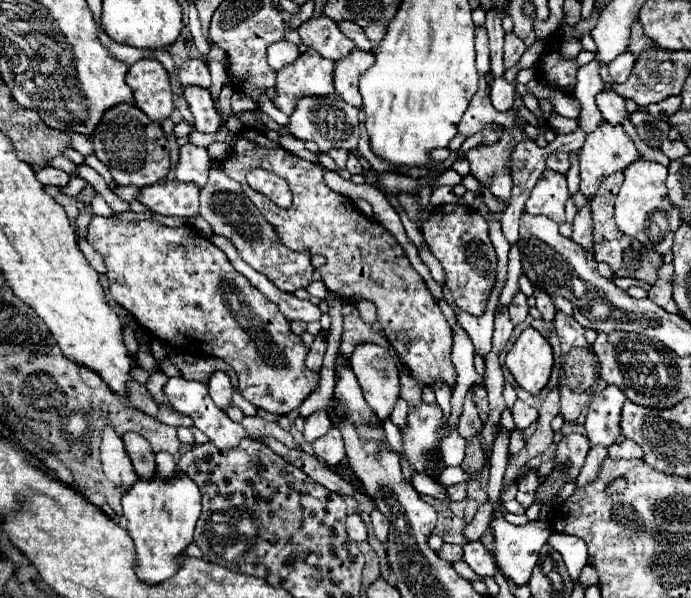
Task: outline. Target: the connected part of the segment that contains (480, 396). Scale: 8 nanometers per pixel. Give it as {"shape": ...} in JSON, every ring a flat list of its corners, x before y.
{"shape":[[480,384,474,386,474,402,476,402,476,408,480,412,482,422,488,422,488,410,490,410,488,408,488,394,486,394,486,390]]}

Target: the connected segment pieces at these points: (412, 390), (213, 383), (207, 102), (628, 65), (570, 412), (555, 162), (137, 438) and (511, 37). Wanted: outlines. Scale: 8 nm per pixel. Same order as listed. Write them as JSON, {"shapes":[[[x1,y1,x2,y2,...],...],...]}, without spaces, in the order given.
{"shapes":[[[400,374,400,396,408,402,408,404,416,404,418,400,422,400,420,396,420,384,410,376,410,374]],[[214,372,208,382,208,388,210,388,210,398,218,408,226,408,228,404,232,404,232,384,226,372]],[[186,86,184,88,184,100,186,100,186,104,194,116,194,128,198,132,216,132,216,128,220,126,220,120,214,112,210,92,204,88]],[[624,52,620,56,616,56,616,60,612,60,612,64,608,64,610,68,610,76,614,82,622,84,628,80,632,68,634,68,634,56,630,52]],[[568,386,560,388,560,394,562,394,562,412,560,414,566,422,572,424,580,416,582,408,588,406,590,394,574,394]],[[558,152,558,154,550,154,546,160,546,168,550,170,558,170,562,174,568,172,570,162,568,162,568,154,566,152]],[[126,432,124,448,126,448,128,458,132,460,132,466,138,474,138,478,142,478,142,480,152,478,156,472,156,462,154,462,154,452,152,452,148,440,144,440,140,434]],[[512,32,506,34,506,38,504,38,504,66,506,68,514,66,522,58,524,52,526,52,526,44,516,34,512,34]]]}

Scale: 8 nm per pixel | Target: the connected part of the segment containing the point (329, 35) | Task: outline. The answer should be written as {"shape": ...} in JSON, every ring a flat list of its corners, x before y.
{"shape":[[320,16,320,18,310,18,306,20,300,28,300,38,306,46,314,48,320,52,324,58,330,60,344,60,344,56,350,56,356,44,348,40,336,26,334,20]]}

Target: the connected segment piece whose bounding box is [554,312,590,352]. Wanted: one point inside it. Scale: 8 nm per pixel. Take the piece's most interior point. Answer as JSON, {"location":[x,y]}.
{"location":[571,334]}

